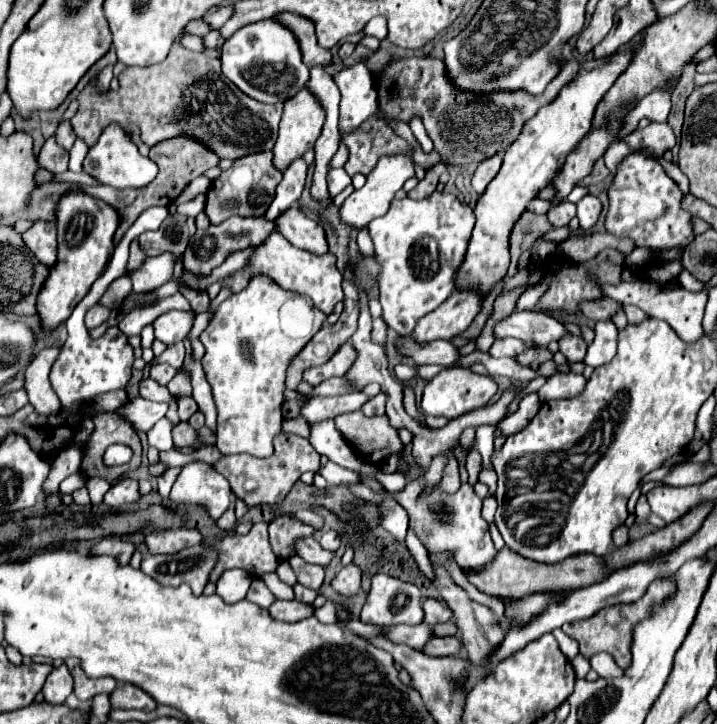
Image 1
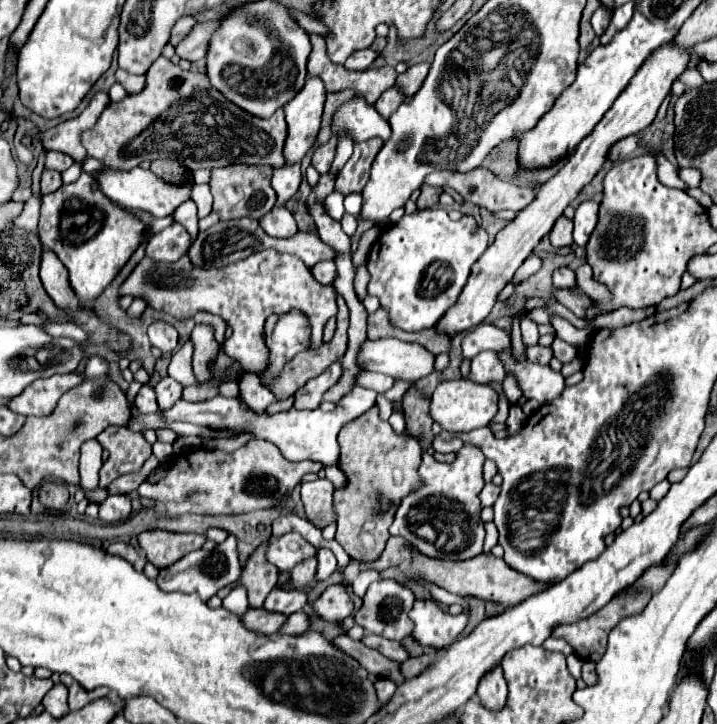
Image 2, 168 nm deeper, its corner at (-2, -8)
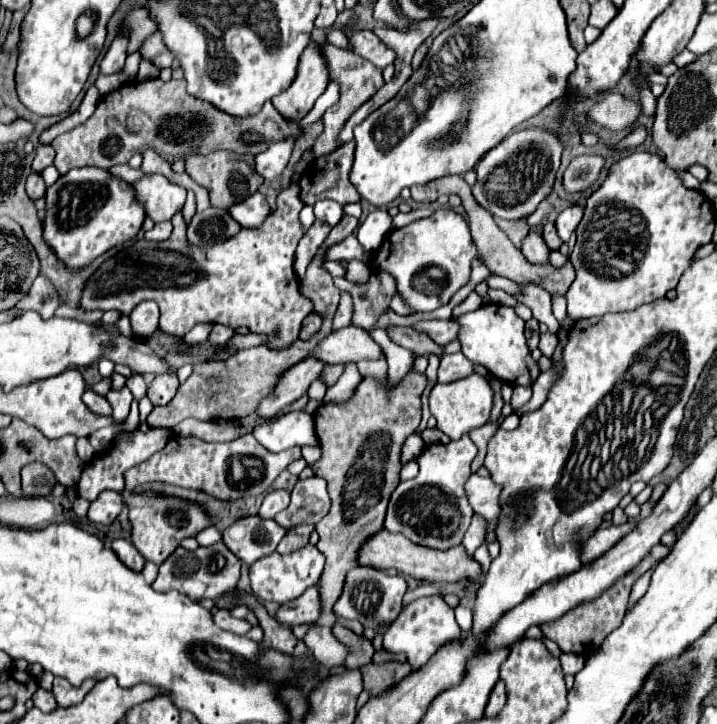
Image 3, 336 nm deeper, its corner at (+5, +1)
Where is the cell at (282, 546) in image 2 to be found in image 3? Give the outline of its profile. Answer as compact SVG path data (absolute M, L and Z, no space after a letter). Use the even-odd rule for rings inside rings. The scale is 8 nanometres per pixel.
M258 515L240 517L222 531L222 543L246 565L276 551L276 545L284 537L284 531L272 519Z

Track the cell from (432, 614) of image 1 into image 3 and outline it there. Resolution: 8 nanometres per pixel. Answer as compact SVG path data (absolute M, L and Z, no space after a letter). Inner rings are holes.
M420 597L412 601L392 623L392 627L384 633L382 647L388 653L404 653L406 661L410 663L412 671L418 671L422 665L428 663L428 659L446 643L458 641L462 635L456 619L454 619L454 609L440 597Z

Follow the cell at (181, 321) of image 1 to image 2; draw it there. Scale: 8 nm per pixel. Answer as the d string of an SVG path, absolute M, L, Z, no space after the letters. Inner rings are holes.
M153 322L149 326L149 340L155 348L159 348L163 354L171 354L179 342L179 334L175 330L175 326L167 324L167 322Z

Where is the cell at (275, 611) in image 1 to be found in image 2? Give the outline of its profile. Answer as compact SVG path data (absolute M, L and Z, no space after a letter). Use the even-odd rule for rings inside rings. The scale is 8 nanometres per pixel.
M249 608L243 614L243 620L247 620L247 626L255 628L255 632L263 632L265 636L271 636L279 632L279 628L287 622L287 616L281 612L269 612L263 608Z

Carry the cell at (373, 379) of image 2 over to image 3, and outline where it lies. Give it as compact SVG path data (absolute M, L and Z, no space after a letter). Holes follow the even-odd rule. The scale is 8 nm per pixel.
M326 365L326 367L322 369L322 373L320 373L320 381L322 381L326 387L332 387L332 385L338 381L338 377L342 375L342 371L344 371L344 365Z

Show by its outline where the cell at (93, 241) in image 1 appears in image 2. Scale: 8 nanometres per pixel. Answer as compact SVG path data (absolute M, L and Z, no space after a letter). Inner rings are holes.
M83 172L77 182L65 184L43 196L39 240L67 266L69 282L79 304L91 304L111 284L123 264L143 242L145 230L147 226L141 220L111 204L111 200L99 192L95 178L87 172Z

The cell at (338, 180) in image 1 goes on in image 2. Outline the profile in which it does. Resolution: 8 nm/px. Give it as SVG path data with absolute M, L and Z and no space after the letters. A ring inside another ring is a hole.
M333 190L327 198L325 198L325 208L327 208L327 212L335 218L335 220L341 220L341 216L343 216L343 212L345 212L345 208L343 208L343 192L339 192L339 190Z

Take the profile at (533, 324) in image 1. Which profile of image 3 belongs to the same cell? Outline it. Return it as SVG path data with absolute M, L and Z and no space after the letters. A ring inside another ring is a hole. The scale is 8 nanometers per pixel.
M432 319L432 321L418 321L412 325L412 329L426 333L430 339L434 339L438 345L446 345L450 341L454 341L458 337L458 327L454 321L440 321L440 319Z

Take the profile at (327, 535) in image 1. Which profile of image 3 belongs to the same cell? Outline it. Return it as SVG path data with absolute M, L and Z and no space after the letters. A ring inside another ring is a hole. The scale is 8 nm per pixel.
M306 545L298 551L292 551L288 555L272 553L264 559L258 559L250 565L250 587L252 595L256 595L262 601L274 601L274 603L286 603L296 597L300 597L308 587L316 585L320 579L320 573L324 569L324 555L314 545Z

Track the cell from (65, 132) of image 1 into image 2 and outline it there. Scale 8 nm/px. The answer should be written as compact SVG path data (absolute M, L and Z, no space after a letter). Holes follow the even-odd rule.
M51 150L51 152L47 154L45 168L51 168L51 170L59 170L59 172L63 172L63 170L67 170L73 162L75 162L75 160L73 160L71 156L67 156L67 154L63 154L63 152L55 152L55 150Z

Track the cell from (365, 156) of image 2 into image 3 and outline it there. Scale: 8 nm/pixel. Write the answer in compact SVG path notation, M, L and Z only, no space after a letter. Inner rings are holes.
M352 141L344 143L332 155L314 159L300 175L300 201L314 205L320 199L332 199L340 205L358 203L360 195L348 181L352 167Z

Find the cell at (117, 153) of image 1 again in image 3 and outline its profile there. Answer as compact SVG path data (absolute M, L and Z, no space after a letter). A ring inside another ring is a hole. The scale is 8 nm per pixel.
M144 175L144 179L134 183L134 191L146 207L148 217L156 223L170 221L178 211L182 211L186 201L186 189L168 183L162 175Z

